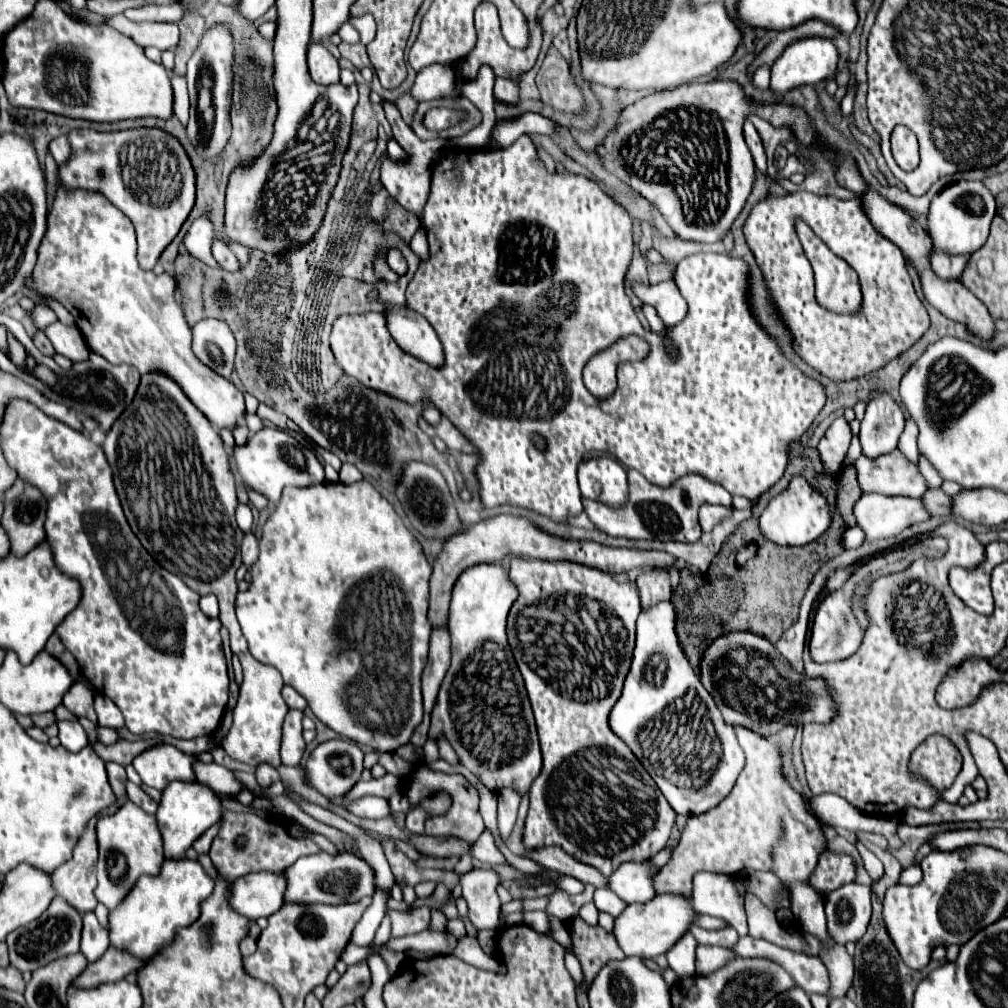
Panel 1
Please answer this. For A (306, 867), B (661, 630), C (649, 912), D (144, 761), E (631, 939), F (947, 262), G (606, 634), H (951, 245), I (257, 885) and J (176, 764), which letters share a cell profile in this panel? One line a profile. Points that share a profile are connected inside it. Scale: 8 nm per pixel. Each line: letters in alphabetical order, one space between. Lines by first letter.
A
B
C E
D J
F
G
H
I

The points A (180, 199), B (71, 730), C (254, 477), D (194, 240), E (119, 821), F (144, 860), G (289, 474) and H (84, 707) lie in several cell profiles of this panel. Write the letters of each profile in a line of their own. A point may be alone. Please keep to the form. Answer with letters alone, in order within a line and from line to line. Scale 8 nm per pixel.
A
B
C G
D
E F
H

